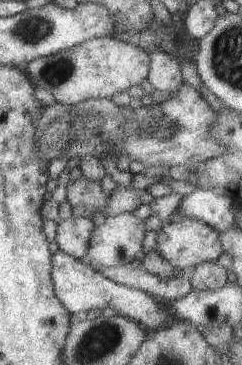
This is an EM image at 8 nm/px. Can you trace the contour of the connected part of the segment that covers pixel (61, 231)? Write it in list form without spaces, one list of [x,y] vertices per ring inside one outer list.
[[[81,216],[61,220],[55,238],[58,248],[61,252],[82,260],[86,256],[87,246],[95,227],[96,222]]]

